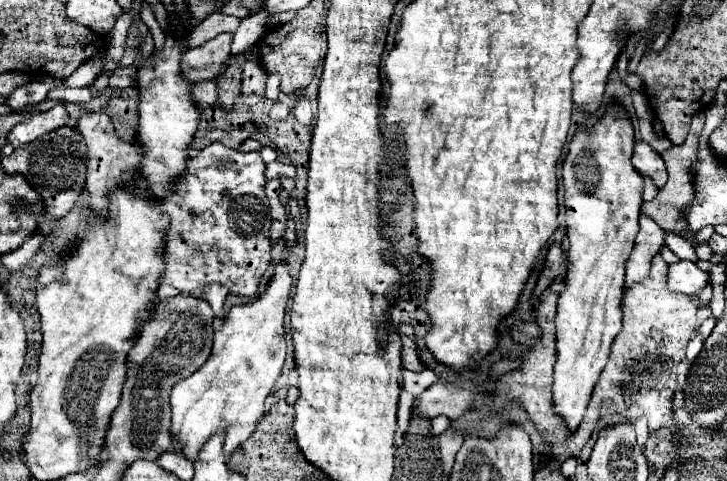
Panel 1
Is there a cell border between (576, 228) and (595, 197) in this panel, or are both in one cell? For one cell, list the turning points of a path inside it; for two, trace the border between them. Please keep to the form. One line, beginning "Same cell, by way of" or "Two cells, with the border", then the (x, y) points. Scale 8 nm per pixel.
Same cell, by way of (593, 215)

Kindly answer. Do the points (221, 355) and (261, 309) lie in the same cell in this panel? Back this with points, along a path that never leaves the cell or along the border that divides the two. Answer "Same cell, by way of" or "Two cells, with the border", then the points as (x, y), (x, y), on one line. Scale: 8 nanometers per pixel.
Same cell, by way of (244, 334)

